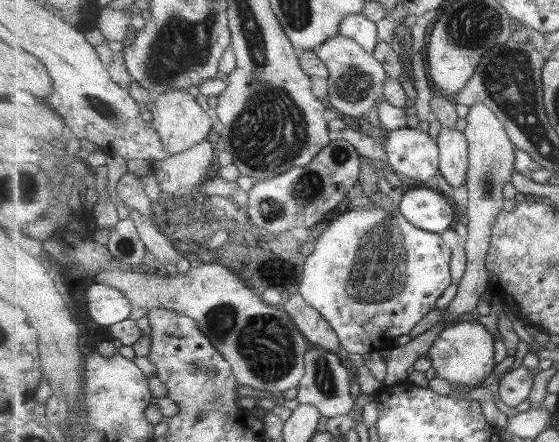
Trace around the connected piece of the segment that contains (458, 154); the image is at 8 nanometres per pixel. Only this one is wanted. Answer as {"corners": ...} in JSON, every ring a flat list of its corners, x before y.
{"corners":[[442,127,438,134,440,146,440,172,452,187,465,185,469,170,469,145,464,132]]}

